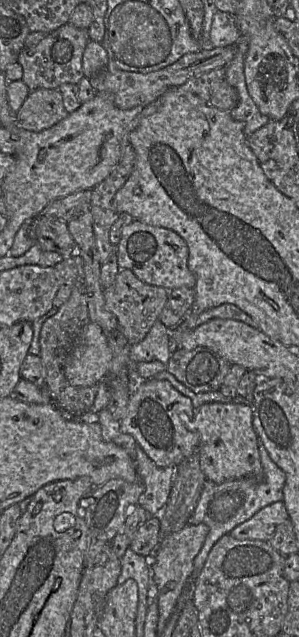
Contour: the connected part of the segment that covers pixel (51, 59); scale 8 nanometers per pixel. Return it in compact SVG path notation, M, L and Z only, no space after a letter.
M65 24L46 34L35 46L25 47L18 57L23 68L22 81L30 91L39 88L57 89L66 83L78 84L84 77L82 57L87 43L90 41L88 29L79 29Z

